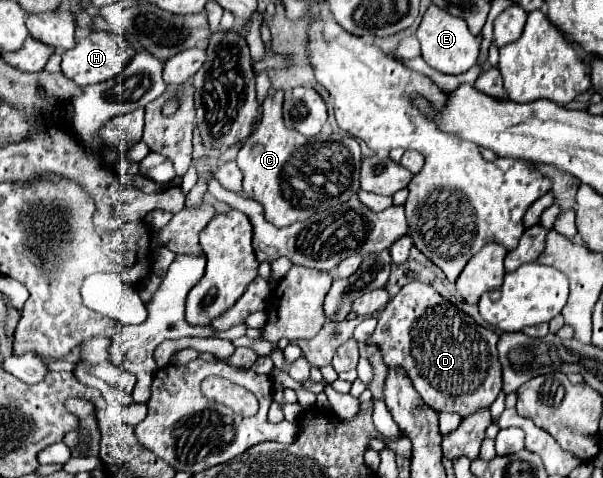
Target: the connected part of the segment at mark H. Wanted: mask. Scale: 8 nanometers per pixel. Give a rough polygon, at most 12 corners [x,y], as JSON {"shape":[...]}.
{"shape":[[91,31],[63,53],[77,85],[117,77],[135,49],[121,35]]}

